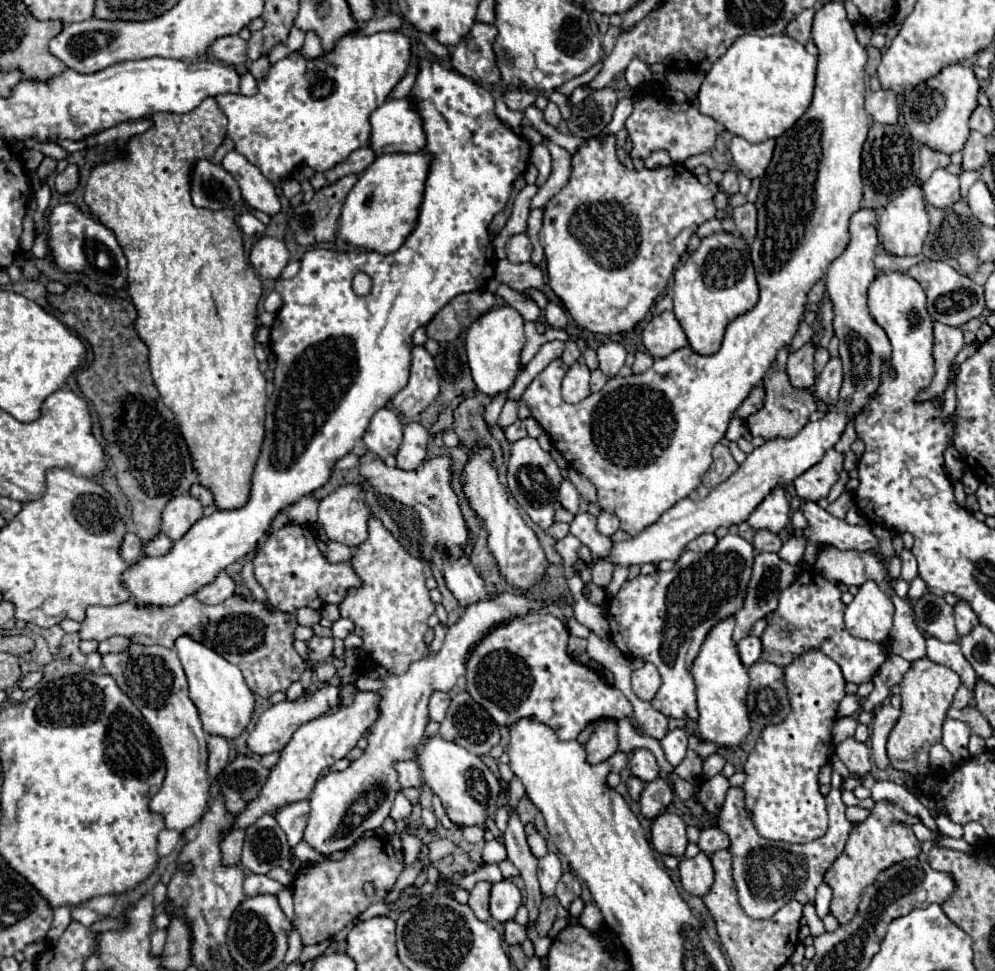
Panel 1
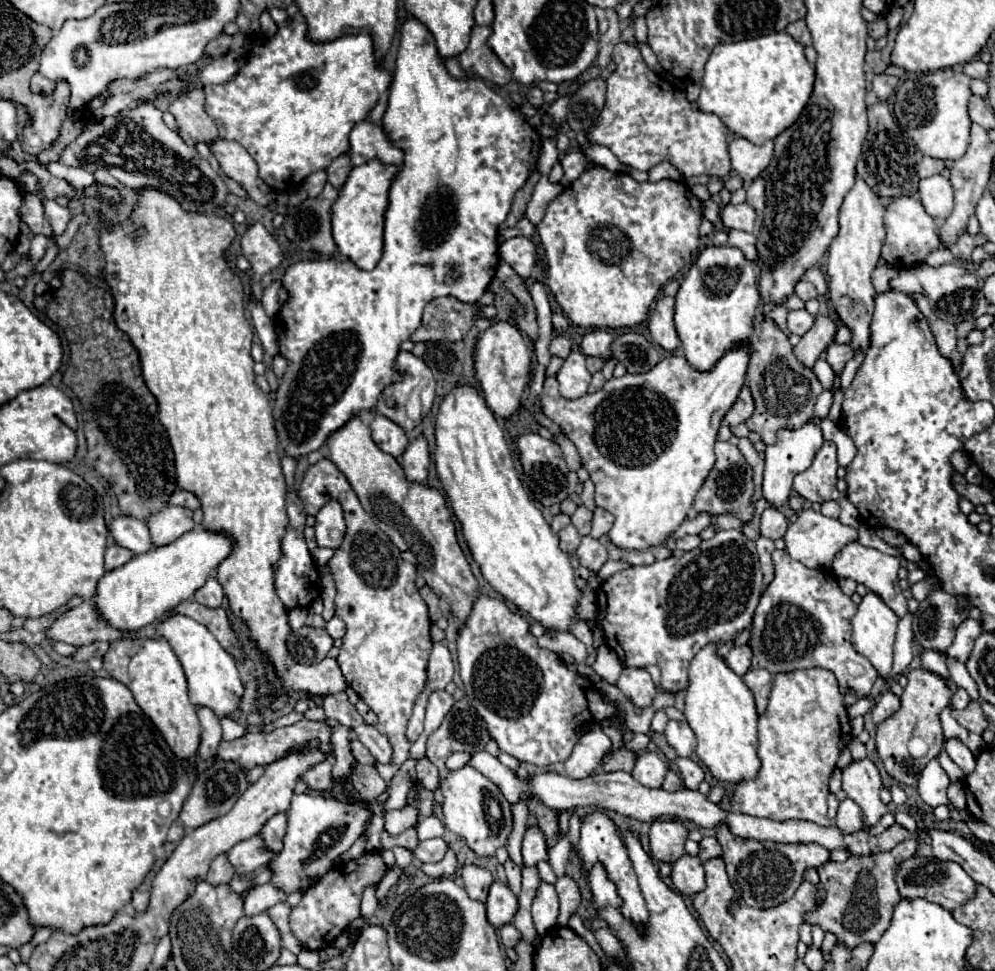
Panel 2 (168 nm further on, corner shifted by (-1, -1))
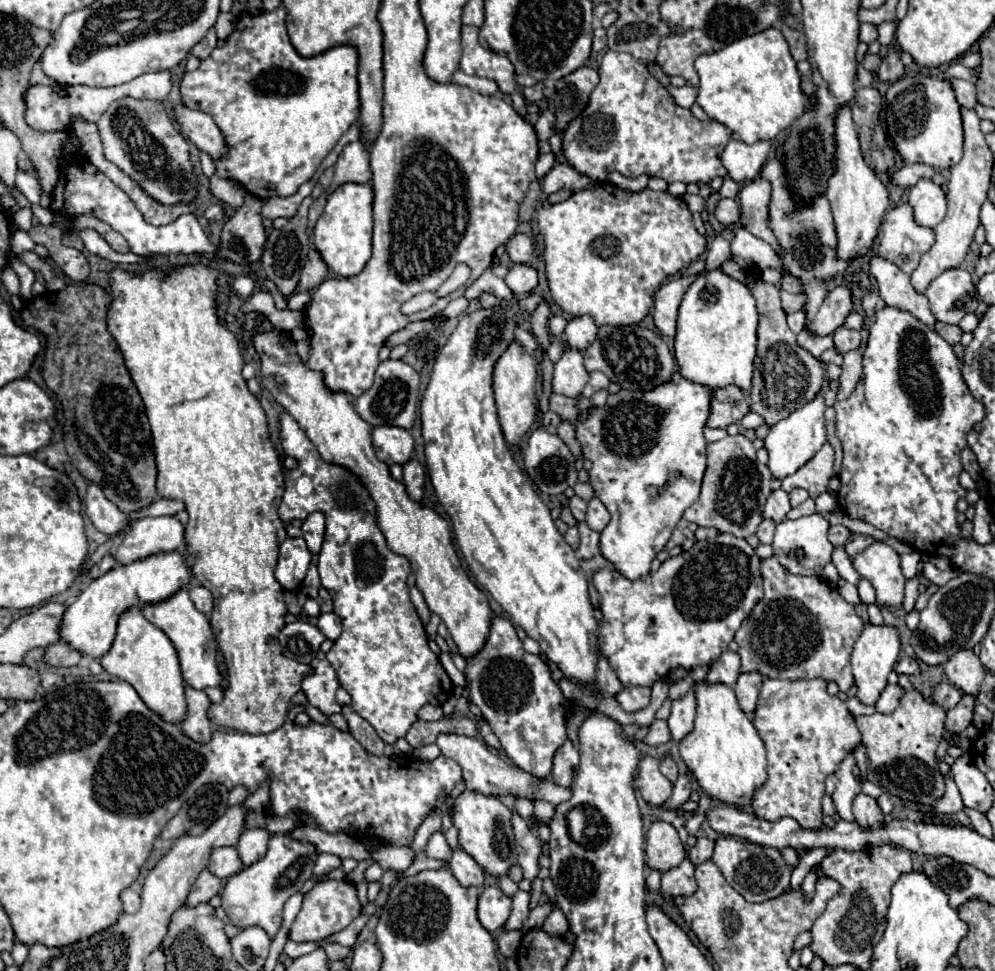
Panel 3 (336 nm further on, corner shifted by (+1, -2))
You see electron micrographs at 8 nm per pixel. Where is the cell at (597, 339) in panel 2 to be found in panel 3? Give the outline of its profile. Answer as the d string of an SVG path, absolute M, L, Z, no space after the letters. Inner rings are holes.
M580 316L580 318L572 318L564 330L566 334L566 342L570 348L576 350L586 350L598 336L598 326L594 324L594 320L590 316Z

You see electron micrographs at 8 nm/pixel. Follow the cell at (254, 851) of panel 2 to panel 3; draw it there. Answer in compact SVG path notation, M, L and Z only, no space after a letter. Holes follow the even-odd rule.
M216 848L216 852L212 852L212 860L208 864L208 870L214 872L220 878L230 878L236 872L242 870L242 860L236 848Z

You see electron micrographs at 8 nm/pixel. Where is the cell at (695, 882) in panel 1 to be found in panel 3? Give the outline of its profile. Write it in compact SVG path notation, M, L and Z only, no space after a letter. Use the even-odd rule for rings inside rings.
M684 858L684 862L676 868L670 868L668 872L662 874L662 892L666 896L690 896L698 890L698 884L696 884L696 876L694 876L694 870L696 866L690 862L690 858Z

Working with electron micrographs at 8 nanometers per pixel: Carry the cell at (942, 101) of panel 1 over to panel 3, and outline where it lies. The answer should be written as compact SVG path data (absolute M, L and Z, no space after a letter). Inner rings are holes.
M934 76L900 78L886 92L884 120L904 162L924 162L932 164L936 170L952 168L960 162L964 142L962 114L954 88L948 80Z

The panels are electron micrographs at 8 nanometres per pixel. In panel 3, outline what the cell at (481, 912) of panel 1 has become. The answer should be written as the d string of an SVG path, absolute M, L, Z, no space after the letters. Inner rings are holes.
M456 850L452 854L452 858L448 860L448 868L464 888L480 888L484 884L484 868L480 868L480 864L476 864L476 860L472 860L472 856L468 856L464 850Z

